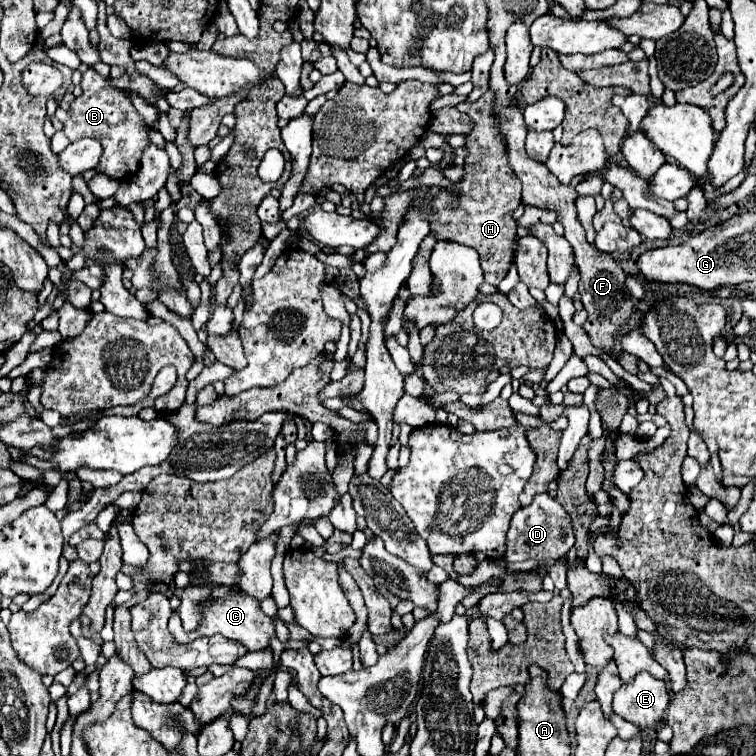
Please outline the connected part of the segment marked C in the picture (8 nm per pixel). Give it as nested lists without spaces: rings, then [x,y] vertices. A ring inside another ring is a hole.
[[[200,583],[200,585],[212,587],[210,597],[196,603],[196,607],[200,611],[200,617],[202,617],[200,627],[196,631],[185,632],[176,612],[173,612],[168,621],[168,629],[178,639],[178,643],[186,644],[200,637],[200,635],[220,633],[220,635],[224,635],[228,639],[240,641],[250,651],[260,651],[260,649],[268,647],[268,639],[274,635],[274,625],[272,625],[272,619],[262,613],[258,599],[250,597],[248,593],[244,593],[242,589],[232,587],[232,585],[218,585],[218,583]]]

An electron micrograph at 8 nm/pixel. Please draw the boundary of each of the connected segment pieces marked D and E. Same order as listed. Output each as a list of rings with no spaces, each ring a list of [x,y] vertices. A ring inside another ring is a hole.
[[[540,493],[532,499],[528,507],[520,507],[510,521],[508,531],[508,555],[506,561],[556,561],[564,553],[568,553],[574,545],[574,531],[570,525],[570,515],[564,507],[552,499],[548,493]]]
[[[638,673],[632,683],[624,683],[614,697],[614,713],[640,725],[656,727],[670,705],[670,695],[664,681],[654,679],[650,673]]]

